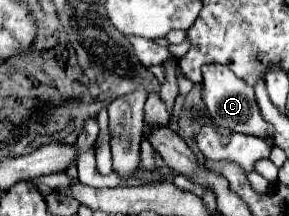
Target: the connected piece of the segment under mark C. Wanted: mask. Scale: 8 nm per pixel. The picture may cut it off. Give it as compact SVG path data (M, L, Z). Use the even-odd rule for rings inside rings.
M213 63L213 65L203 65L203 101L207 105L207 111L211 119L237 133L253 135L259 139L271 139L273 137L273 125L269 121L261 119L261 111L257 109L257 99L253 93L253 87L241 81L233 71L229 71L225 65Z

